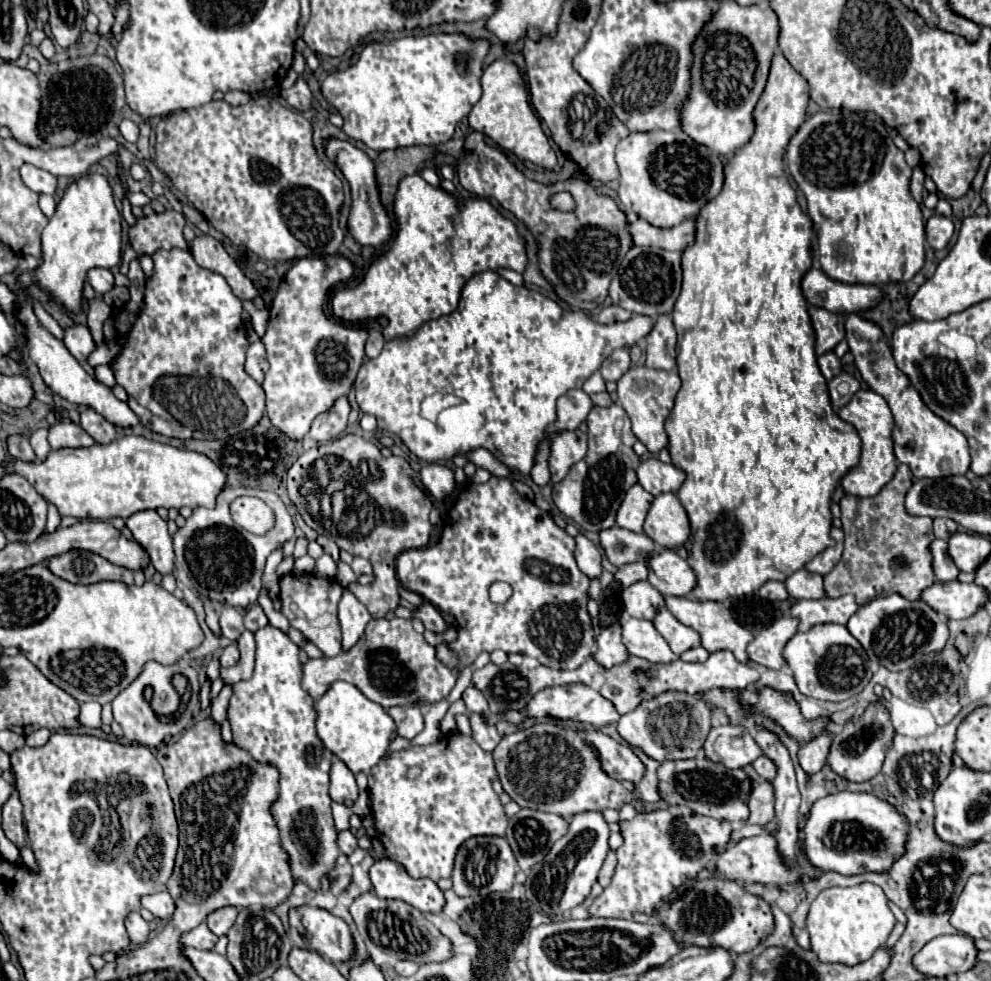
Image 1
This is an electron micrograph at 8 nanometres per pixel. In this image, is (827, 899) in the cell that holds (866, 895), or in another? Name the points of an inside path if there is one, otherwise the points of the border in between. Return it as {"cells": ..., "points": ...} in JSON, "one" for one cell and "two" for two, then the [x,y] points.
{"cells":"one","points":[[844,898]]}

